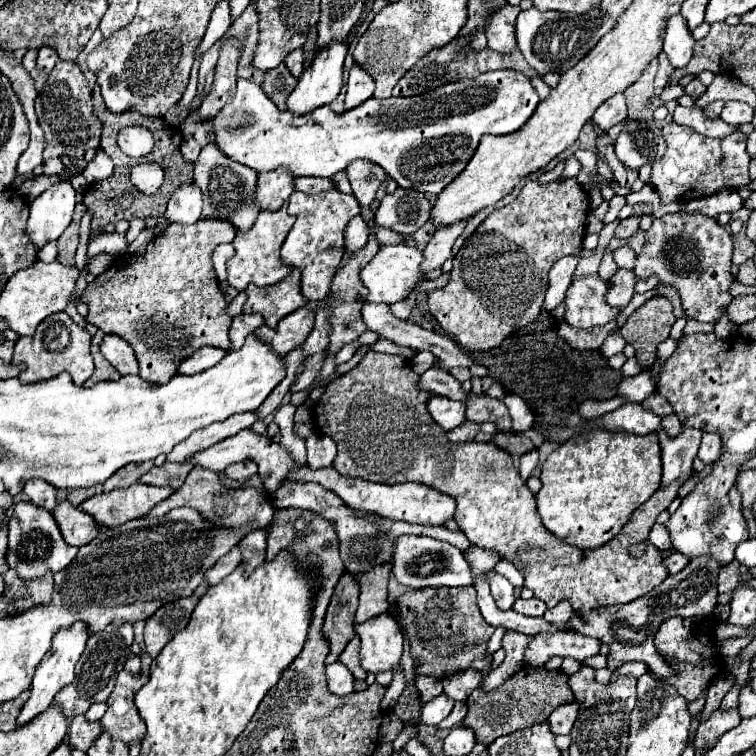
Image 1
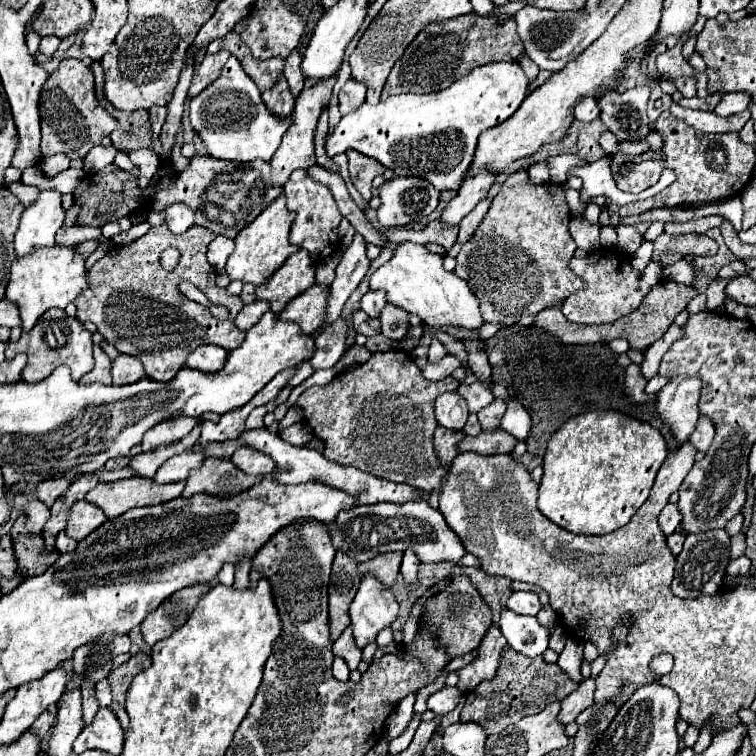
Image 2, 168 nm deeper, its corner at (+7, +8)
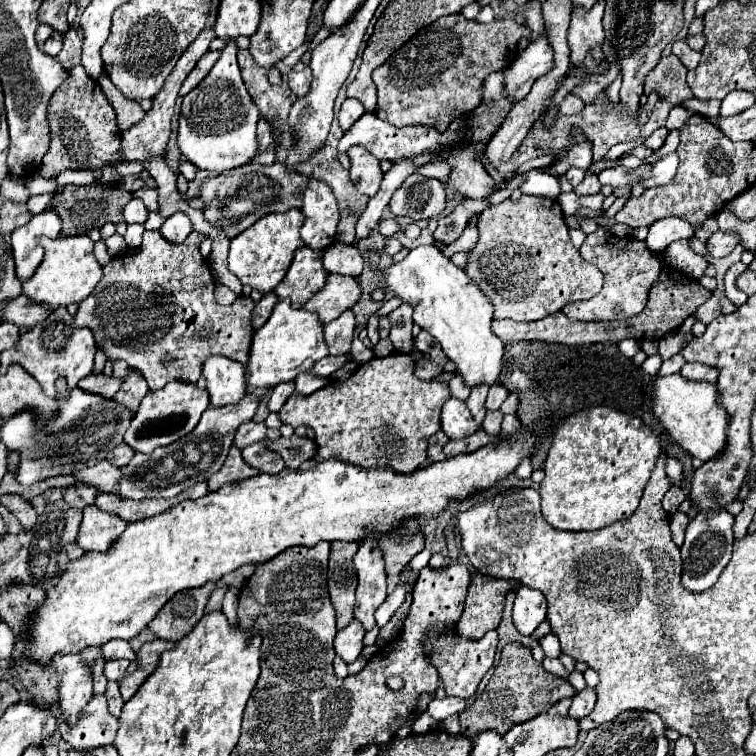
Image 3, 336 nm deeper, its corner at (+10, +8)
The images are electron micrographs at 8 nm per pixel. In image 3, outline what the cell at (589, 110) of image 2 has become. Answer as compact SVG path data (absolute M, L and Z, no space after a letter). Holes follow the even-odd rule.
M566 95L564 99L562 99L562 103L560 103L560 107L558 107L558 111L562 113L562 115L576 115L576 113L580 113L582 111L582 107L584 107L584 103L576 97L576 95Z

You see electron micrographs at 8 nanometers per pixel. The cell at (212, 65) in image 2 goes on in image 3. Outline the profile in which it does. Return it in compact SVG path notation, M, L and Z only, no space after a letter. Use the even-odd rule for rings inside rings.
M206 51L204 55L202 55L202 59L196 63L196 67L190 71L190 75L186 77L186 81L182 83L182 87L180 87L180 95L184 97L186 93L190 93L206 75L208 75L208 71L214 67L214 63L218 61L218 55L220 55L220 51Z

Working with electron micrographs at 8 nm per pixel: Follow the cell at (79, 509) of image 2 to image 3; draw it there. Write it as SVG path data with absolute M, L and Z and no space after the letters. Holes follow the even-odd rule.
M86 507L82 525L80 525L80 535L78 535L78 545L84 551L108 551L114 539L118 539L124 529L126 521L120 519L118 515L110 515L106 511L100 511L98 507Z

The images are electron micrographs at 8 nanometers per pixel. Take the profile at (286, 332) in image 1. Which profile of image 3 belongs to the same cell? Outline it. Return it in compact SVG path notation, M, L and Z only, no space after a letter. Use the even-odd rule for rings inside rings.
M328 275L326 289L318 291L304 309L316 311L322 319L322 323L330 323L332 319L340 317L346 309L354 307L362 295L362 287L356 277L346 275Z

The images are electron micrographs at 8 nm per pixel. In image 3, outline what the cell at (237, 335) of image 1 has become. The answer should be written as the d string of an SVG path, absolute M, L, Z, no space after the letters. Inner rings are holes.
M274 291L266 293L266 295L256 303L254 315L252 315L252 327L254 327L254 329L260 329L262 323L268 321L268 317L270 317L270 313L272 313L272 309L274 309L276 303L278 303L278 297L276 297Z

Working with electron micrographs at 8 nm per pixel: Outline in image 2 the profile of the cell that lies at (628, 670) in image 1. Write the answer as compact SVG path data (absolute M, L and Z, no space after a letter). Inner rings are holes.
M589 677L585 681L579 683L579 689L573 691L571 695L567 695L563 701L561 701L561 711L557 715L557 721L567 725L567 723L573 723L575 717L585 709L589 707L589 703L593 703L593 691L595 691L595 679Z

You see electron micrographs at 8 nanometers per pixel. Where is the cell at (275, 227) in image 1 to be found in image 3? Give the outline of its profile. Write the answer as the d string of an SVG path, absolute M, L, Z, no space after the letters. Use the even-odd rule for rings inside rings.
M288 211L288 213L274 213L262 217L258 223L242 231L238 237L230 241L230 253L228 253L228 269L242 281L242 285L250 285L252 289L258 289L262 293L270 293L286 275L294 251L304 247L304 241L300 239L300 227L304 223L304 215L300 211Z

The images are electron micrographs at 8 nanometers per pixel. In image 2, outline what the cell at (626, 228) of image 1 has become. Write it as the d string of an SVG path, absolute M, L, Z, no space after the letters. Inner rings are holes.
M663 111L655 123L655 131L663 137L663 147L659 149L661 159L649 159L635 165L629 173L619 173L617 187L623 191L643 191L657 183L665 167L673 169L677 179L665 191L643 201L626 204L619 209L620 217L639 215L655 207L699 207L711 201L727 199L739 195L753 177L755 151L749 143L743 143L735 131L723 135L705 135L675 119L669 111Z

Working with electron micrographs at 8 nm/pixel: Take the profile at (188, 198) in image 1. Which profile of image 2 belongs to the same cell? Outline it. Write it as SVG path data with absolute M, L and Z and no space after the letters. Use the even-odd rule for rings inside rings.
M183 203L167 205L163 209L163 213L165 213L165 225L169 225L175 235L187 231L193 225L193 219L195 219L193 209L187 207L187 205L183 205Z

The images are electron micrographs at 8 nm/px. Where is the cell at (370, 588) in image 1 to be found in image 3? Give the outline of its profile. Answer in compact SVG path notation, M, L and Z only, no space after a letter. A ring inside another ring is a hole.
M416 531L412 537L402 537L400 541L392 539L390 535L382 535L378 539L378 545L382 547L384 561L386 561L386 573L388 575L398 575L404 565L424 549L424 533Z

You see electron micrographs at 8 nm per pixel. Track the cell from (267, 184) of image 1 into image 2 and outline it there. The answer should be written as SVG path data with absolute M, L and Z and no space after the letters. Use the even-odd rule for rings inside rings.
M335 77L333 79L323 79L321 83L317 83L315 87L311 89L305 89L301 91L301 95L297 97L297 103L295 103L295 111L293 111L293 123L287 131L287 135L283 137L279 149L275 151L275 155L271 157L271 185L277 187L277 189L283 189L283 185L287 183L289 175L295 171L295 169L307 169L311 165L315 165L315 151L313 151L313 133L315 133L315 127L317 127L317 119L321 115L321 109L329 103L329 97L331 97L331 89L335 85Z

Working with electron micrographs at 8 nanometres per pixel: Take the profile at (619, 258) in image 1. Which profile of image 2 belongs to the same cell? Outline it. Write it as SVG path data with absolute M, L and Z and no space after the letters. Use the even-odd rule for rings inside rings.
M601 227L601 245L603 247L615 247L617 245L617 231L613 227Z

